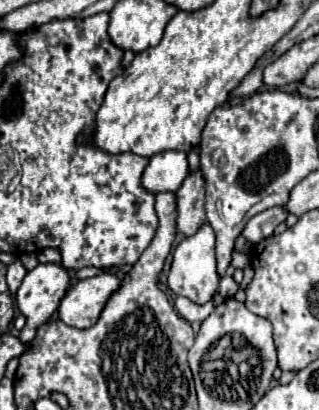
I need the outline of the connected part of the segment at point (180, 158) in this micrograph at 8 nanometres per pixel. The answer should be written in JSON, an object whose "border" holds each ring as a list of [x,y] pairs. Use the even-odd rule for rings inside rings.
{"border":[[[168,150],[150,158],[148,168],[142,176],[142,186],[154,194],[176,192],[188,176],[188,158],[180,150]]]}

